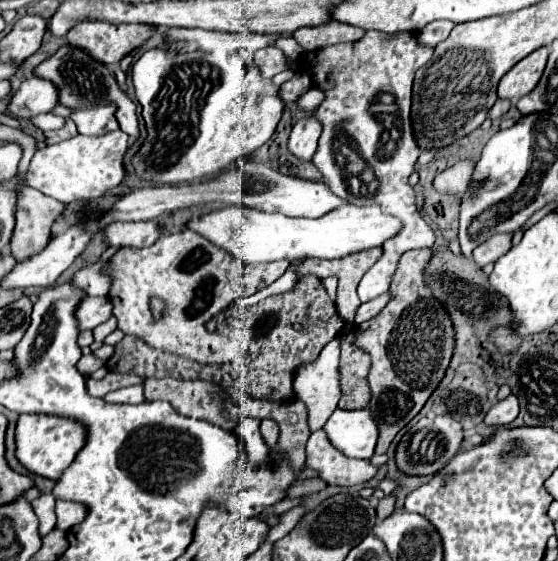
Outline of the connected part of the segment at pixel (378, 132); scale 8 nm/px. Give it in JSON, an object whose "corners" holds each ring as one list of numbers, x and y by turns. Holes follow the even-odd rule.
{"corners":[[371,31,355,43,329,45,299,59,299,71,307,71,315,85,321,83,321,89,327,95,313,113,323,125,319,147,313,155,315,167,331,185,331,191,341,199,355,205,367,205,373,201,385,213,399,217,405,225,403,235,387,241,379,261,363,275,357,287,363,303,389,289,401,253,433,247,437,239,435,231,419,213,415,191,409,185,409,175,421,153,411,125,411,87,415,71,431,57,433,49,421,47,415,33,387,35],[351,147,355,147,359,157,351,157,355,155]]}

